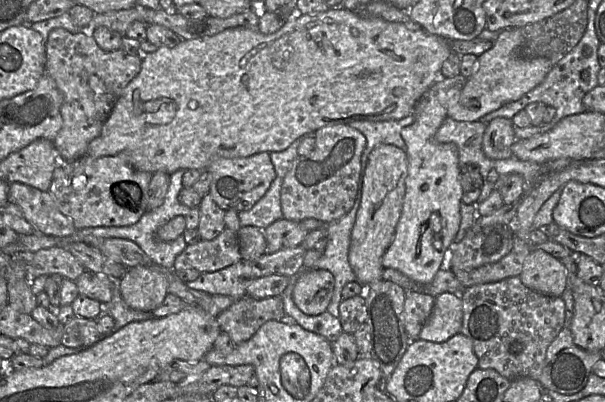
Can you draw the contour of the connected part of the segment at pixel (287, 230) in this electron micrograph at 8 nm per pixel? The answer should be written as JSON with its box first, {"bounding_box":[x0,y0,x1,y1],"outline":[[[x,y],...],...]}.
{"bounding_box":[263,218,308,254],"outline":[[[282,218],[266,227],[263,230],[266,239],[265,254],[300,245],[308,231],[299,222]]]}

